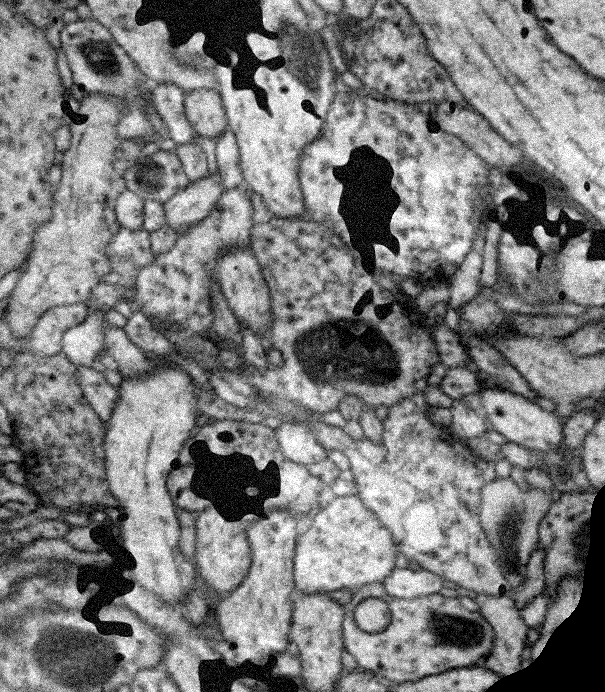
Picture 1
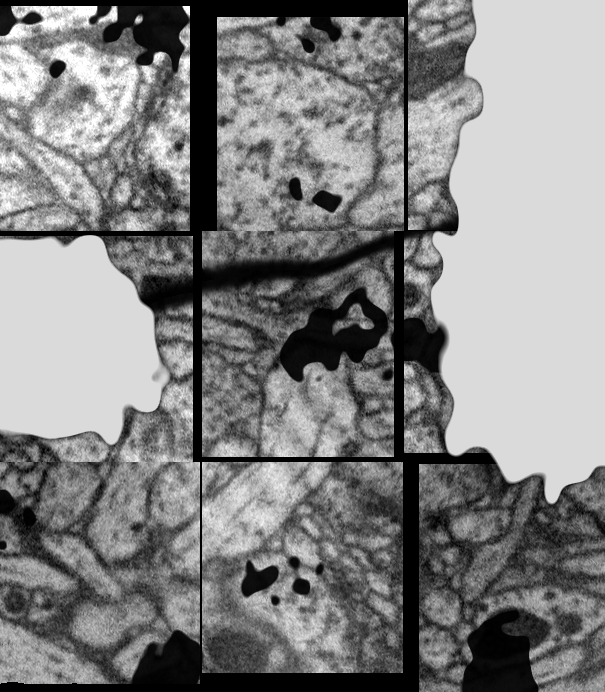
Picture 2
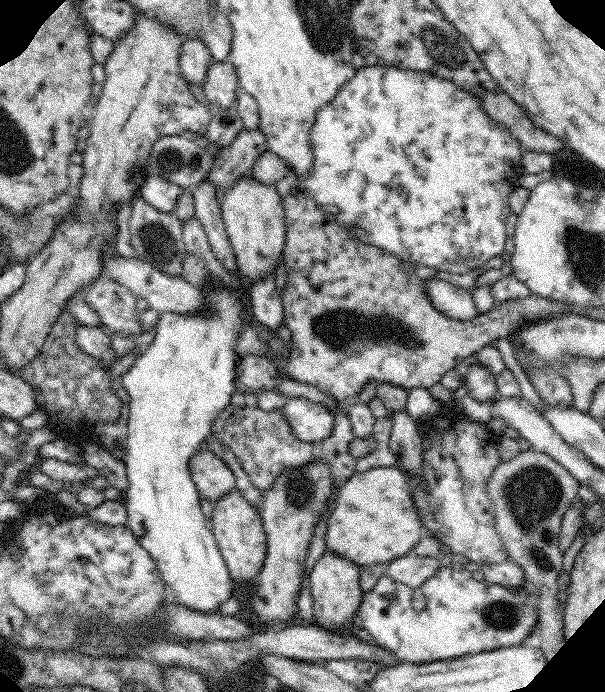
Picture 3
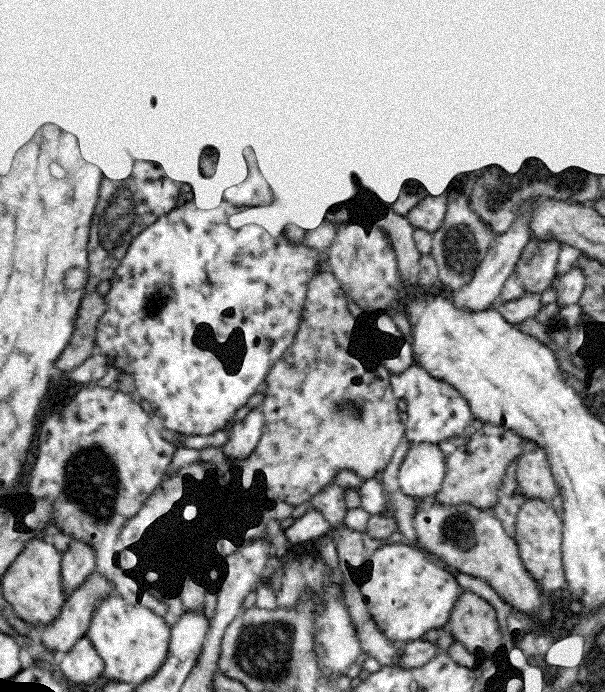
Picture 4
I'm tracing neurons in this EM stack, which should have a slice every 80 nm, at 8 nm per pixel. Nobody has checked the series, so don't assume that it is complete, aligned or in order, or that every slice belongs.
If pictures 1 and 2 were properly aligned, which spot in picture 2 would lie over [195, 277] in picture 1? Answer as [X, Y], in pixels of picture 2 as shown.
[353, 275]

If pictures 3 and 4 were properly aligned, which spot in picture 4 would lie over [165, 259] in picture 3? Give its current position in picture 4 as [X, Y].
[463, 263]

